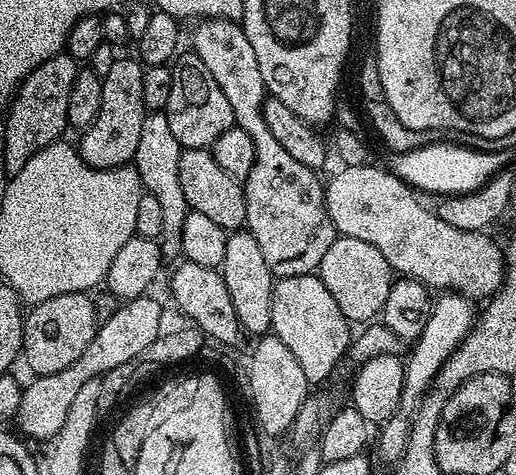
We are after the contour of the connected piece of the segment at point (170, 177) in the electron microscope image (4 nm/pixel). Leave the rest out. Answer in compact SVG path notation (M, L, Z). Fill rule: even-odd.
M147 113L144 124L140 128L140 144L136 144L136 156L132 164L138 169L143 191L156 196L160 209L163 210L164 228L160 245L163 255L166 256L182 254L181 230L184 228L188 213L184 192L180 188L180 156L183 149L176 136L172 136L172 127L168 124L166 113Z

